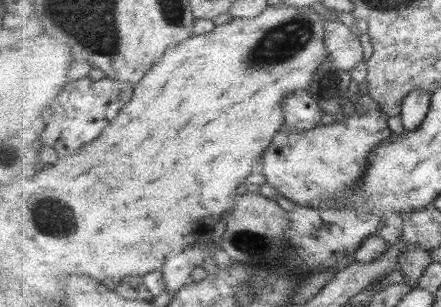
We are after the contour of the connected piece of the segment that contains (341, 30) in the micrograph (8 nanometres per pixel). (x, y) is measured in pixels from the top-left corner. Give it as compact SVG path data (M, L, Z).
M326 19L325 44L339 69L350 71L363 61L363 47L359 36L339 20Z

